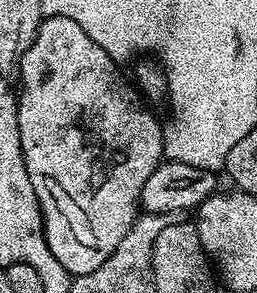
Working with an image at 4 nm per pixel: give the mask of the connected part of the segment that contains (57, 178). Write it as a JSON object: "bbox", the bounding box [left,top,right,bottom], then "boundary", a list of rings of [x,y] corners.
{"bbox":[17,17,164,277],"boundary":[[[43,17],[32,46],[20,59],[17,81],[20,81],[23,86],[17,89],[17,100],[19,102],[19,134],[21,135],[21,151],[25,159],[25,171],[29,171],[29,183],[33,183],[33,191],[37,191],[39,210],[43,212],[43,234],[49,243],[49,251],[53,251],[53,255],[57,255],[61,267],[65,267],[65,271],[75,277],[85,275],[89,271],[97,271],[97,267],[101,267],[101,263],[105,263],[105,259],[109,259],[109,255],[113,255],[117,243],[121,243],[121,239],[125,239],[125,235],[140,212],[140,201],[145,183],[149,179],[149,175],[153,175],[153,171],[161,164],[163,157],[164,126],[159,126],[158,119],[147,110],[148,102],[144,100],[138,88],[130,80],[127,82],[123,78],[123,73],[119,69],[122,68],[117,62],[104,49],[97,47],[97,43],[93,43],[93,39],[89,39],[89,35],[85,35],[85,31],[81,31],[81,27],[77,27],[77,23],[73,23],[73,19],[64,17]]]}

